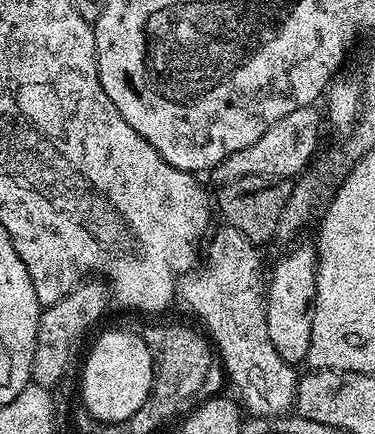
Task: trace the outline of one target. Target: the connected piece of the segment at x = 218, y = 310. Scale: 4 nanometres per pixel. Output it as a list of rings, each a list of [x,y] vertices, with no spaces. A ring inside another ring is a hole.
[[[220,224],[207,239],[202,265],[179,283],[178,294],[204,321],[203,329],[210,335],[218,361],[230,386],[237,390],[243,409],[258,418],[275,418],[293,409],[298,373],[297,367],[282,360],[274,344],[270,344],[270,332],[266,332],[266,286],[262,278],[260,282],[260,254],[256,250],[257,243],[242,236],[238,228]]]

